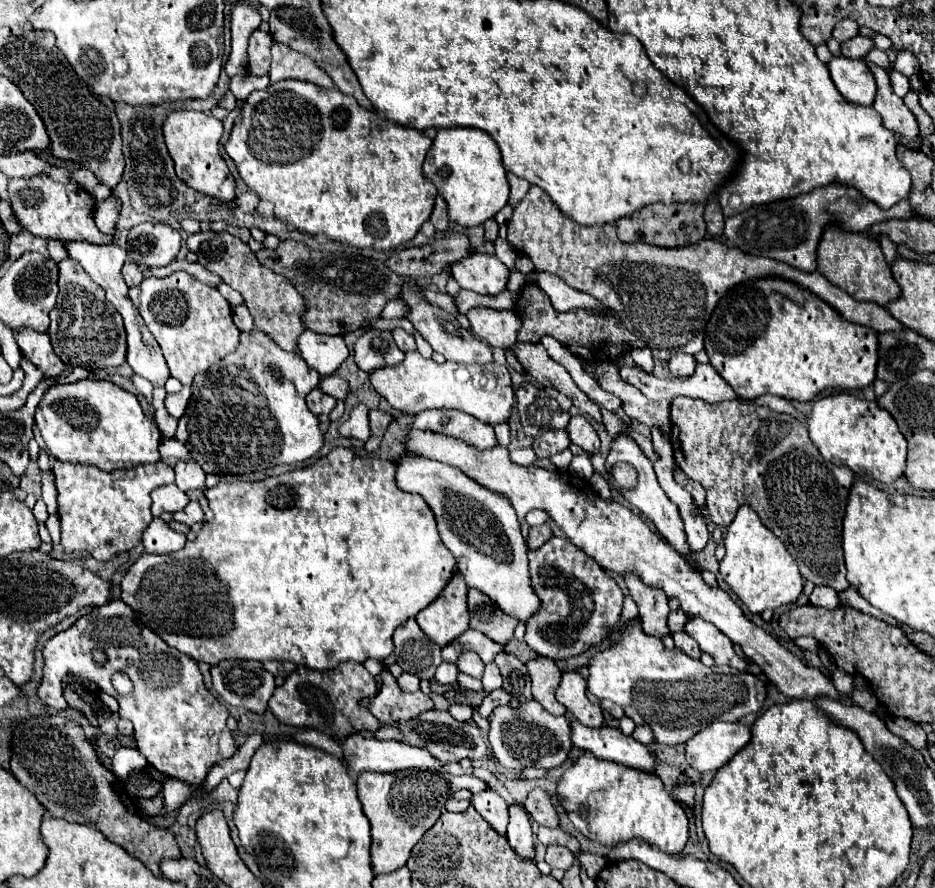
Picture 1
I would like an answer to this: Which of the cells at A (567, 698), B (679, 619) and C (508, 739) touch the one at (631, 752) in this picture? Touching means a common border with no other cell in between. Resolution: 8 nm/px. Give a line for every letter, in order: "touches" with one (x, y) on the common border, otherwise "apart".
A: touches (586, 725)
B: apart
C: touches (570, 732)

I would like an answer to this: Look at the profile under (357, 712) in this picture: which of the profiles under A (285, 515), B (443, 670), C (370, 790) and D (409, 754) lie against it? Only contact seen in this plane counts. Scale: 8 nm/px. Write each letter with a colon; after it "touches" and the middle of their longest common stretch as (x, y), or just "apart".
A: touches (329, 668)
B: apart
C: apart
D: touches (348, 737)

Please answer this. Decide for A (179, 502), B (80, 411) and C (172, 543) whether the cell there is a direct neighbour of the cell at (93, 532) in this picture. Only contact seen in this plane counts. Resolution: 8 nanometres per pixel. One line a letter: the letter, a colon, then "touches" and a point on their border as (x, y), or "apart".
A: touches (151, 496)
B: touches (104, 469)
C: touches (145, 529)

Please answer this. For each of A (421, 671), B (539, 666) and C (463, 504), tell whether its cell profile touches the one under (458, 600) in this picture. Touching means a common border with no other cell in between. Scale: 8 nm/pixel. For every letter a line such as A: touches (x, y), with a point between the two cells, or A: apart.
A: touches (426, 634)
B: apart
C: touches (463, 578)

